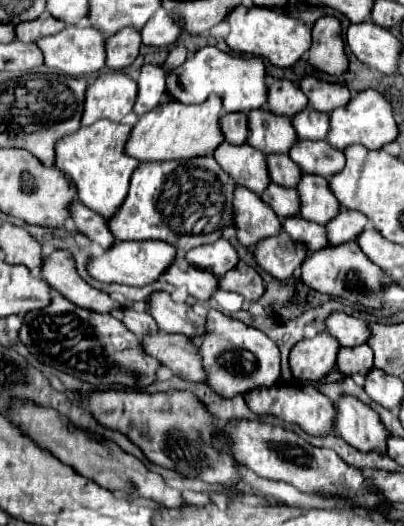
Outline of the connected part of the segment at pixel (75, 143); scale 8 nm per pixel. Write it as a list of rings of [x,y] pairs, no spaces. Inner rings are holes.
[[[101,119],[61,139],[55,147],[57,153],[55,167],[75,181],[79,191],[79,201],[89,209],[97,211],[99,215],[103,215],[105,219],[111,219],[117,213],[117,207],[121,207],[121,203],[125,201],[131,173],[139,167],[137,159],[125,155],[125,139],[129,137],[131,129],[133,125]]]

